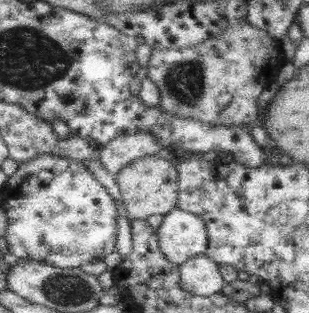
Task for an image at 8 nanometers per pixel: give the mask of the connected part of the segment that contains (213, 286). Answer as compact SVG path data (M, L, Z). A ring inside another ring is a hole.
M200 254L186 261L179 267L182 286L186 291L198 296L214 296L223 292L227 285L220 273L219 264Z

